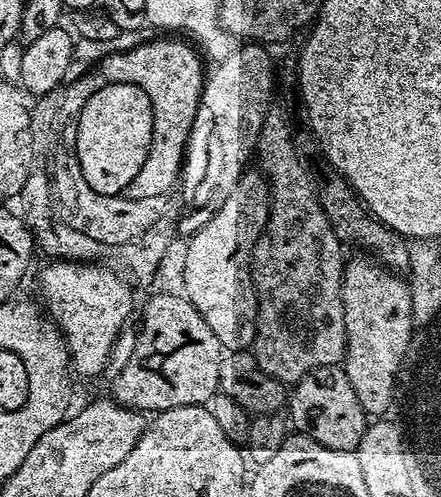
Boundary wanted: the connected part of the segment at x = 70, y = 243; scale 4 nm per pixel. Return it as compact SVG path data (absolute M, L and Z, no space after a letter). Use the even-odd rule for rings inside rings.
M36 156L32 160L25 183L22 184L22 188L17 194L16 204L20 206L18 210L21 218L31 232L33 243L39 253L41 251L52 260L105 264L113 269L128 286L139 290L139 288L146 288L151 284L162 260L169 252L175 238L178 238L179 223L183 218L184 208L181 206L181 200L175 198L173 197L166 203L161 217L152 228L142 234L140 239L120 245L106 245L57 222L51 206L47 160L44 156Z

